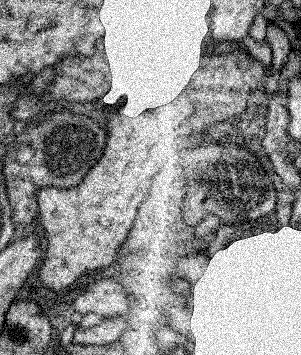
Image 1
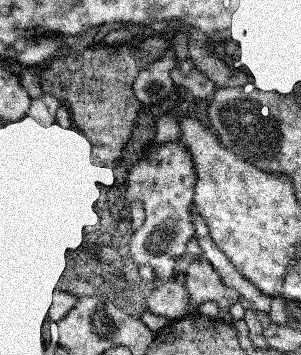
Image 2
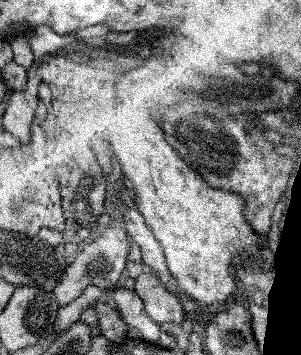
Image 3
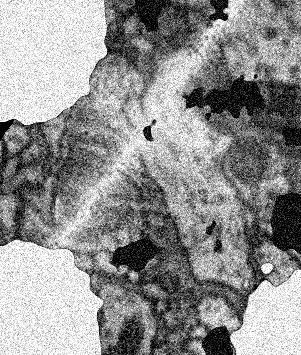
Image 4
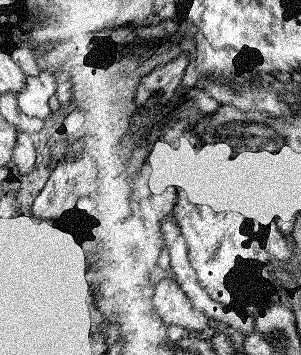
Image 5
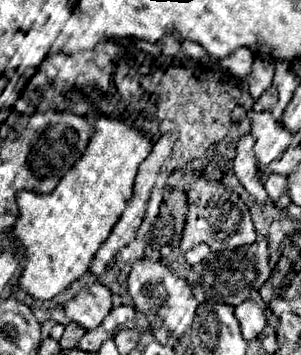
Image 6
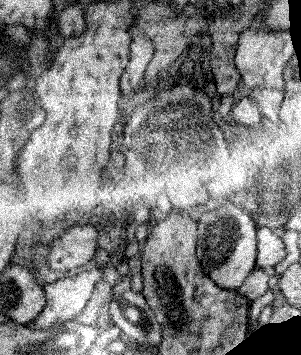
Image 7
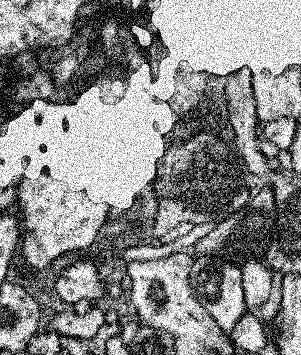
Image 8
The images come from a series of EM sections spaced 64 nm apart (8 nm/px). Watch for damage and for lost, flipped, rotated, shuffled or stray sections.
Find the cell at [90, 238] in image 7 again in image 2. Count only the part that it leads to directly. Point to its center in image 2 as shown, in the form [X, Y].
[203, 284]

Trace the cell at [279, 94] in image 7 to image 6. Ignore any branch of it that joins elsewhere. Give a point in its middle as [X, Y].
[288, 161]

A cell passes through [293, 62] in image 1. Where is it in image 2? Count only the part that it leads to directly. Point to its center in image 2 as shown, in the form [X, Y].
[29, 81]

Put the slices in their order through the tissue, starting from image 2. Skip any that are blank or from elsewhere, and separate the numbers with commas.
2, 5, 3, 6, 1, 8, 4, 7

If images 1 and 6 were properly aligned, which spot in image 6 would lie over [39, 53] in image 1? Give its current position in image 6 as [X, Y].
[26, 51]

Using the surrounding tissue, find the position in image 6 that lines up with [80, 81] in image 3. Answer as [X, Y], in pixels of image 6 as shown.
[195, 102]

